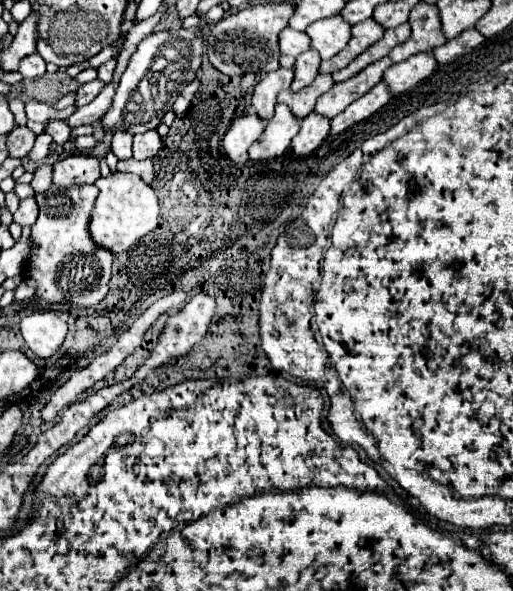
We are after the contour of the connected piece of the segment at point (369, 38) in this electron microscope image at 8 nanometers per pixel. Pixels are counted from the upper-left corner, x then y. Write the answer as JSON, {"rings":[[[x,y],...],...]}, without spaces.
{"rings":[[[372,18],[352,26],[352,38],[346,44],[346,48],[342,50],[342,54],[336,54],[334,58],[326,60],[320,64],[320,74],[332,74],[336,70],[342,70],[344,66],[348,66],[356,56],[360,56],[368,46],[372,46],[374,42],[378,42],[384,36],[384,28],[378,26]]]}

